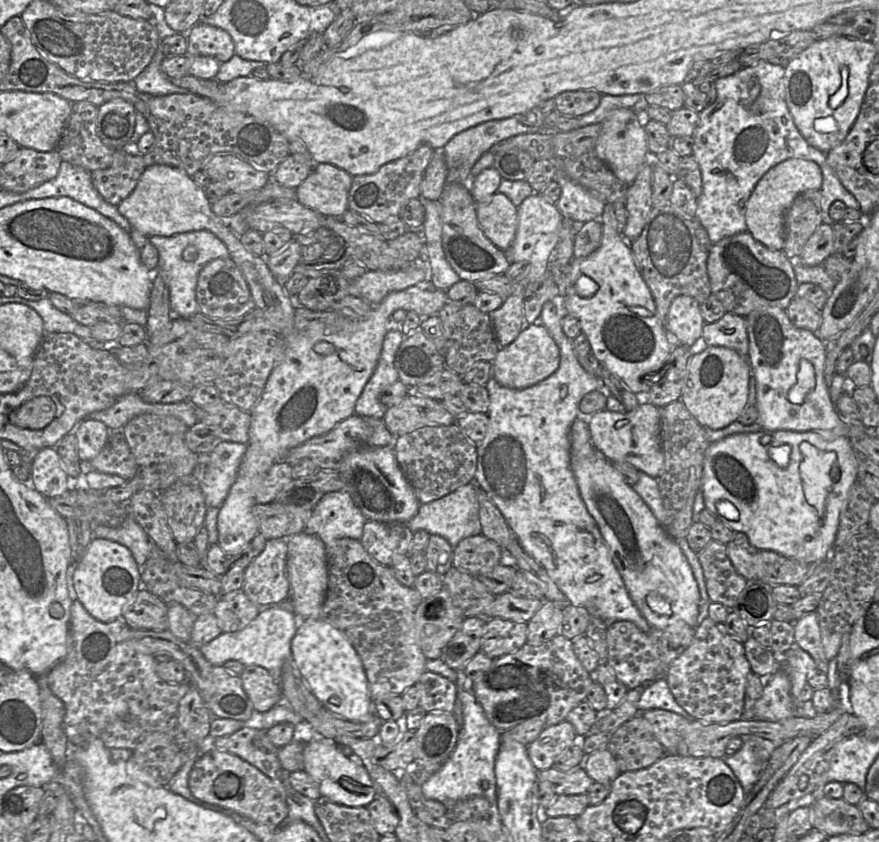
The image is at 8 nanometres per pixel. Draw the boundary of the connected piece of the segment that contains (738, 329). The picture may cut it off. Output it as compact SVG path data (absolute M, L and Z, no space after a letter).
M726 312L717 322L704 323L702 339L708 346L730 348L748 360L749 339L746 317Z

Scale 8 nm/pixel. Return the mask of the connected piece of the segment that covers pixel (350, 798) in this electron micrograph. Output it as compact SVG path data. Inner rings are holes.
M314 737L303 750L304 771L318 784L321 796L348 807L367 807L377 796L371 778L362 765L343 755L333 740Z

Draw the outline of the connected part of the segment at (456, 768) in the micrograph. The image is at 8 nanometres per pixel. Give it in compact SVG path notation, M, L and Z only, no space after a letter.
M427 659L426 671L437 673L456 683L457 698L460 699L463 706L463 721L451 756L436 773L421 785L424 797L443 804L454 803L474 796L496 800L495 762L501 745L501 732L487 718L472 691L473 683L466 678L463 670L456 671L441 659Z

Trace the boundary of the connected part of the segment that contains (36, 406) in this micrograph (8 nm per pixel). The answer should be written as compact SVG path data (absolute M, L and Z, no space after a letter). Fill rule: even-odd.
M39 396L11 412L10 420L20 428L41 430L55 418L56 406L51 397Z

